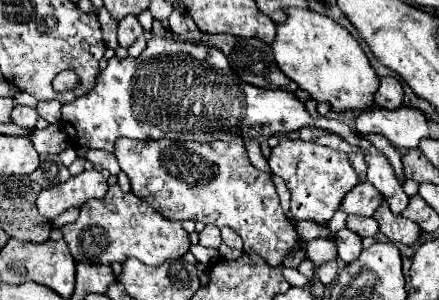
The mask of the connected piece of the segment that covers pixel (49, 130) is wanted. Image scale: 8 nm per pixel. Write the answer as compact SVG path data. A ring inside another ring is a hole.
M51 124L45 130L33 130L31 142L39 154L59 154L71 146L69 136L59 124Z

